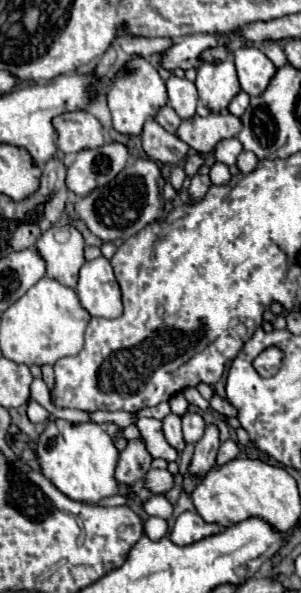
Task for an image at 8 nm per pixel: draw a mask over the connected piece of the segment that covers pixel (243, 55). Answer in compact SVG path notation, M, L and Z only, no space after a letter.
M256 46L236 48L234 64L238 70L240 86L248 96L260 96L272 82L272 76L276 74L276 66Z

